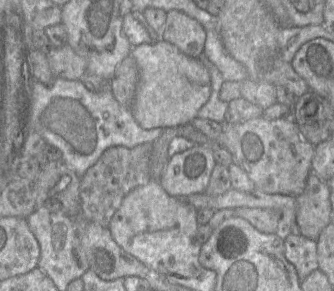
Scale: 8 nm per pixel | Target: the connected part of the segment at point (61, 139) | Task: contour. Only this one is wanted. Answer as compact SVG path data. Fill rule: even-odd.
M27 76L22 101L23 122L19 126L22 139L29 131L40 134L46 144L61 151L61 160L80 178L106 149L114 146L131 149L144 143L153 143L164 130L141 128L130 108L125 108L114 98L110 81L105 82L103 90L93 92L80 80L55 78L52 85L44 85Z

